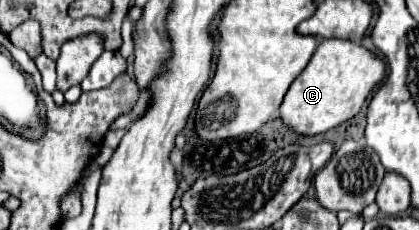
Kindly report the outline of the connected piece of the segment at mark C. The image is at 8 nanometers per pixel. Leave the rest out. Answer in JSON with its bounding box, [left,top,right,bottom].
[279,39,385,135]

